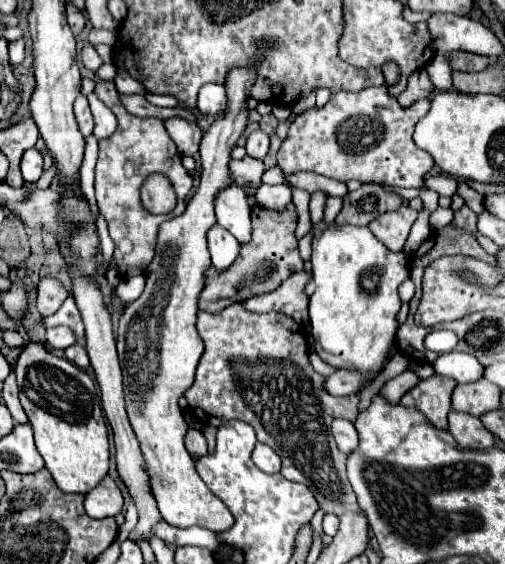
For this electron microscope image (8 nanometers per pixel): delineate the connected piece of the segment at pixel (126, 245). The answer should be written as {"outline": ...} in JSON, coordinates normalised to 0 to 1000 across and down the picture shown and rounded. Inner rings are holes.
{"outline":[[[194,144],[186,165],[234,207],[234,229],[226,232],[226,239],[198,250],[198,271],[194,271],[194,285],[190,285],[190,356],[194,356],[194,371],[214,392],[218,420],[230,434],[226,456],[238,470],[238,484],[246,491],[281,488],[289,480],[289,470],[297,470],[297,463],[305,459],[309,420],[313,420],[313,406],[317,406],[321,392],[341,388],[368,371],[368,346],[376,342],[380,314],[372,314],[372,303],[360,296],[349,257],[337,246],[337,239],[329,236],[329,225],[325,225],[321,211],[281,211],[281,207],[269,207],[269,204],[253,200],[242,190],[242,183],[234,176],[234,161],[230,161],[222,144]],[[253,285],[261,289],[261,296],[250,296]],[[301,307],[325,307],[337,317],[341,335],[352,349],[349,371],[329,378],[329,381],[293,378],[285,371],[281,356],[277,356],[281,324]]]}

